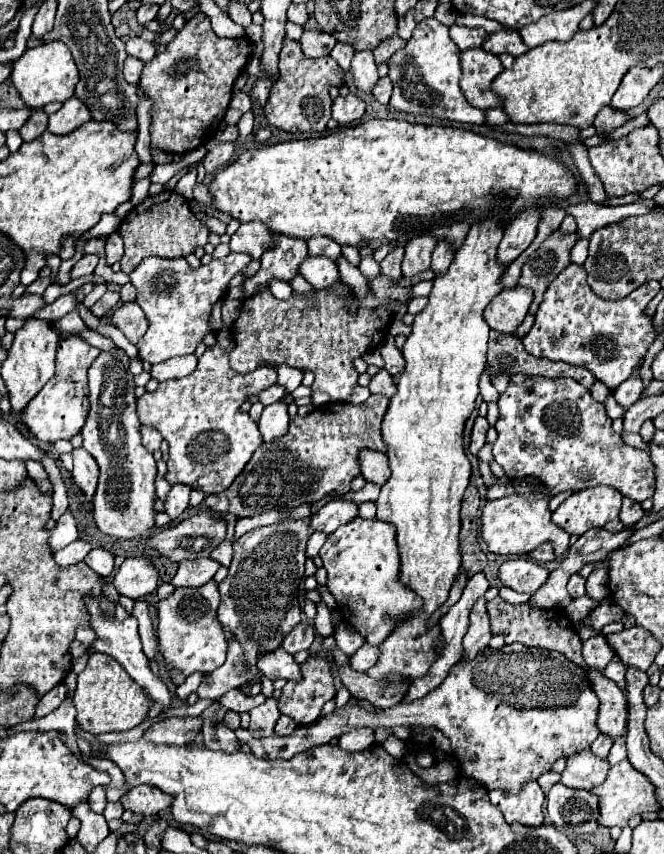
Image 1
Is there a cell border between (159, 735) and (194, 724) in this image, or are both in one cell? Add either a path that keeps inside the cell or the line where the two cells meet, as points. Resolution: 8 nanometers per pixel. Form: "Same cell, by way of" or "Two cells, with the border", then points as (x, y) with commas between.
Same cell, by way of (175, 726)

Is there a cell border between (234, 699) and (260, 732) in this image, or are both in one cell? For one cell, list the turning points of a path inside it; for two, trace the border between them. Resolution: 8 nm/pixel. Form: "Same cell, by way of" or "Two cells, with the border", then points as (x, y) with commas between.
Two cells, with the border (249, 713), (249, 710), (252, 710), (253, 708), (256, 708), (257, 706), (264, 704), (267, 701), (267, 698)

